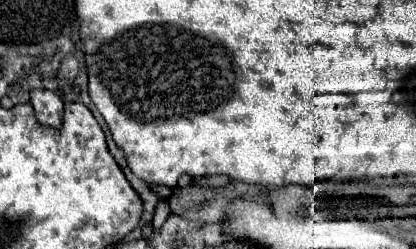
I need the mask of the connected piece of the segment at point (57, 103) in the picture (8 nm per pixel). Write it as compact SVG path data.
M31 90L31 106L35 108L35 116L41 124L47 126L61 126L63 116L63 102L51 90Z

